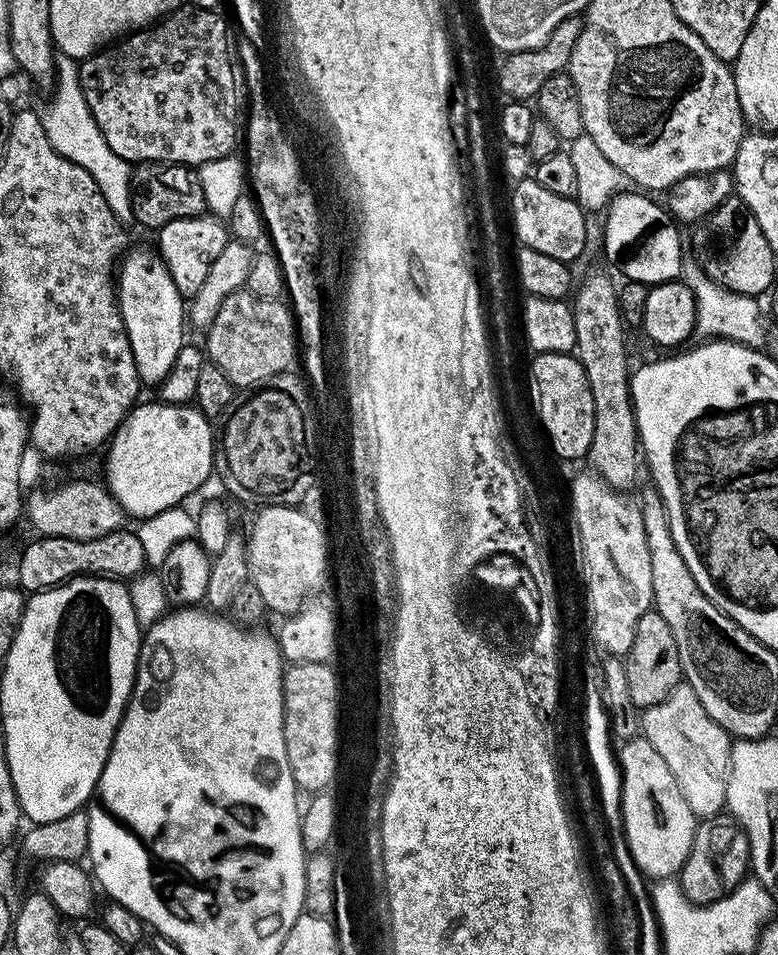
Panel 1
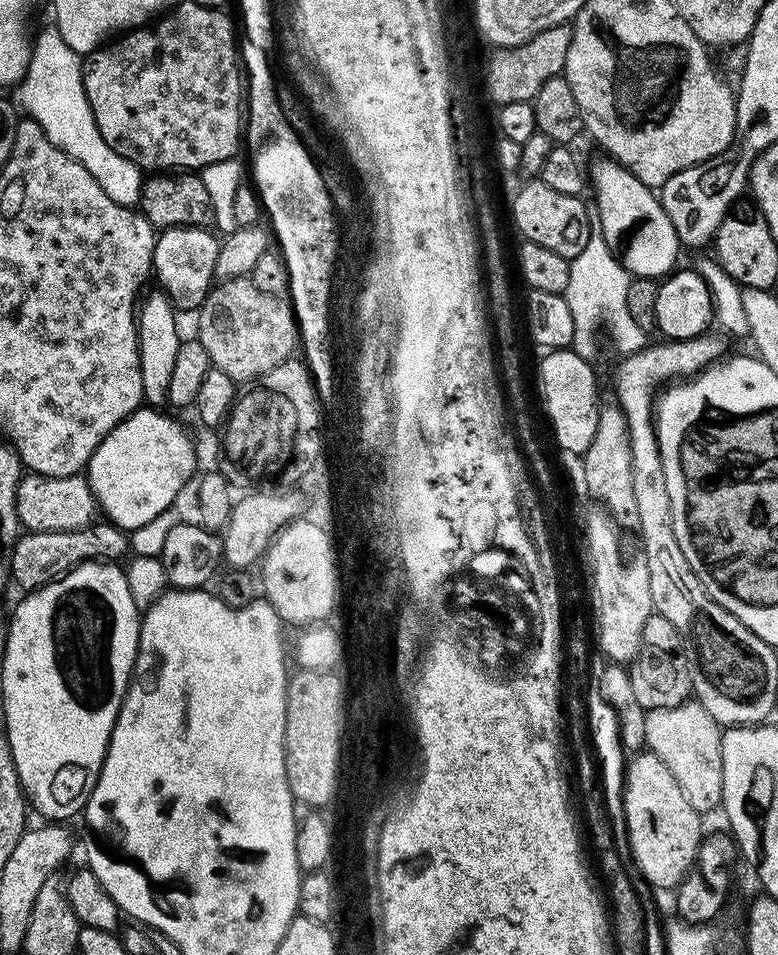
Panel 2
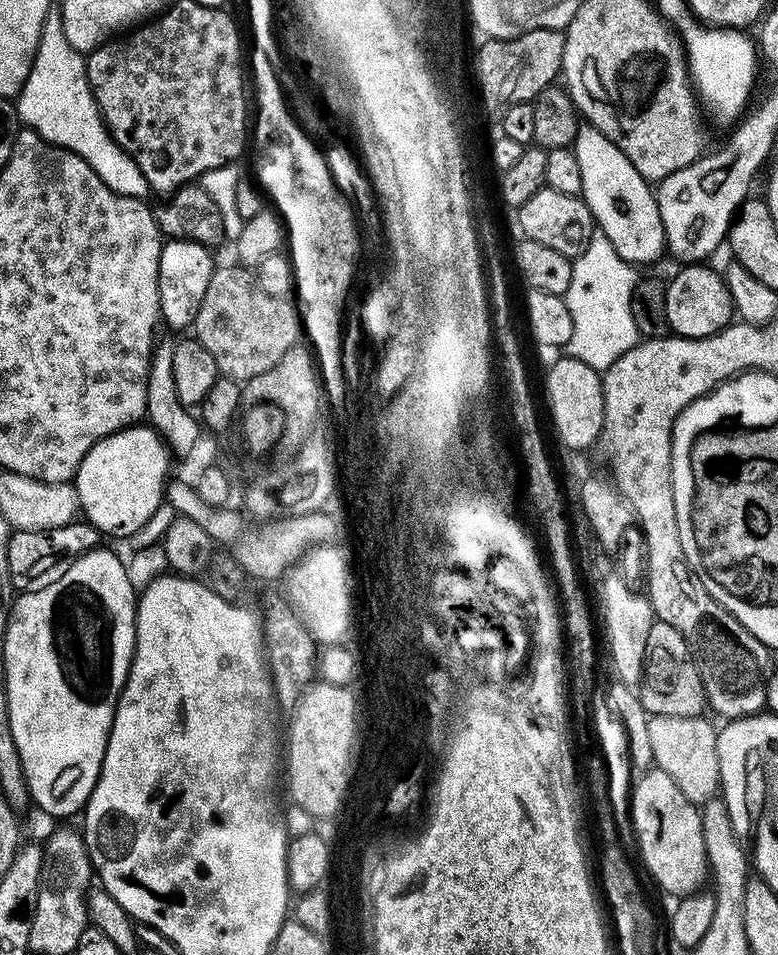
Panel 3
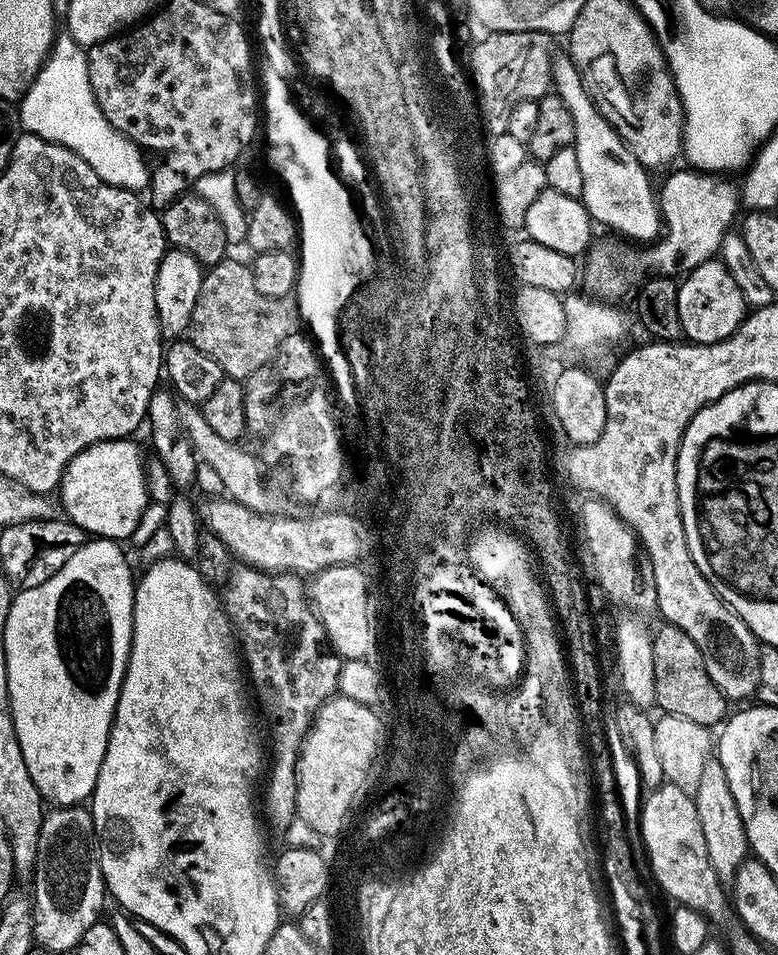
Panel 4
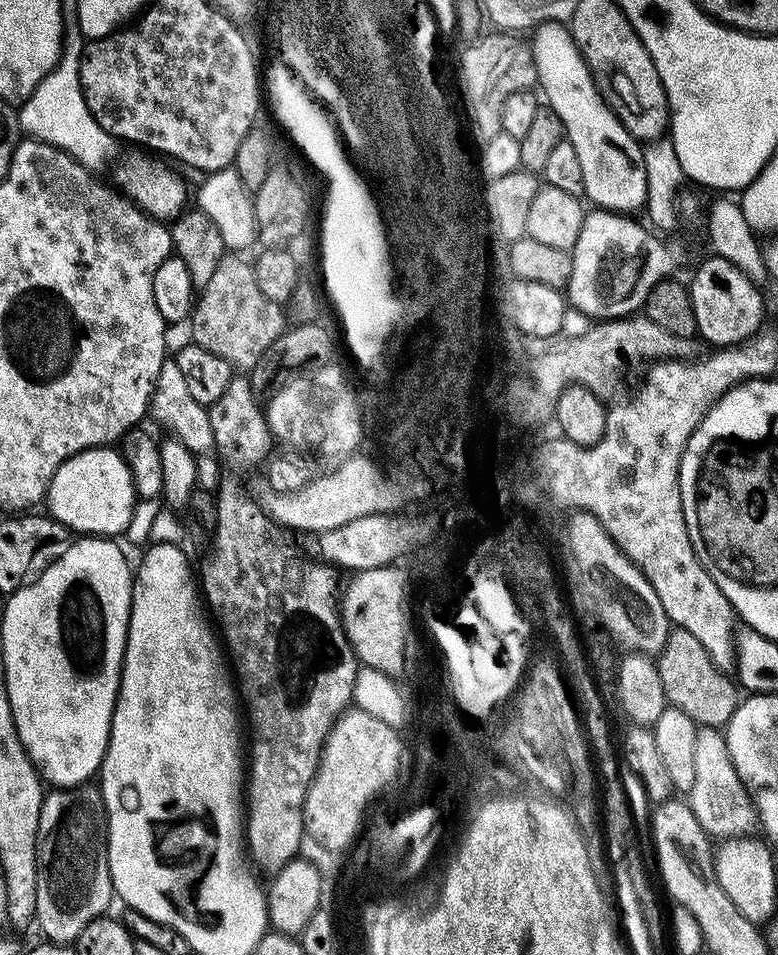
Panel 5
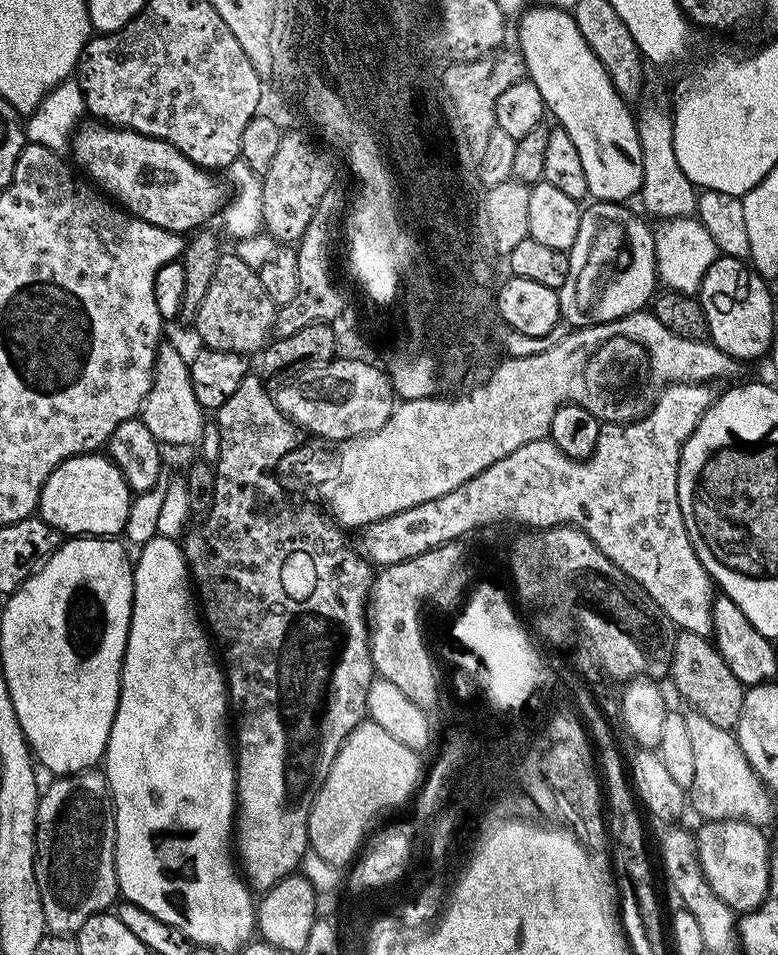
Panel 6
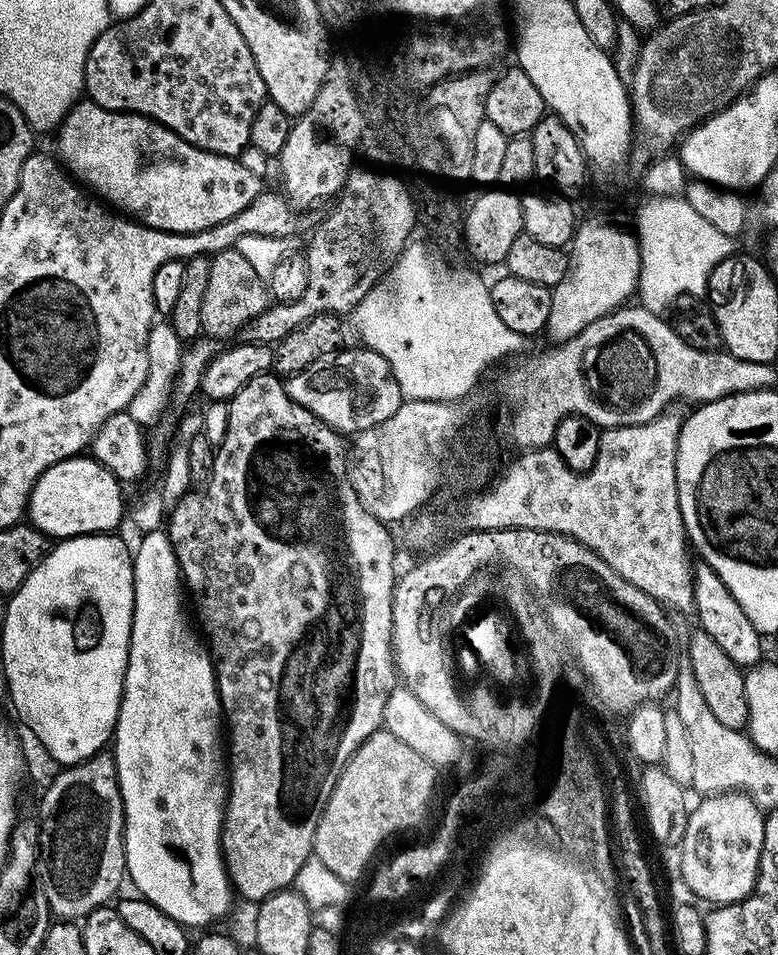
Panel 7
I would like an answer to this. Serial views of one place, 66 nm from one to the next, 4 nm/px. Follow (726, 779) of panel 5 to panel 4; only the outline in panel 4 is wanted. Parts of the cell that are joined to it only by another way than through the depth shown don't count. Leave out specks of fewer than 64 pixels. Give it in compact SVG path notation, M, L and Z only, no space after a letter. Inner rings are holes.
M710 758L706 762L694 799L698 810L698 822L702 822L702 834L706 834L706 854L710 854L710 862L721 884L731 885L738 866L749 855L750 849L742 818L738 814L738 806L734 802L734 794L730 794L730 786L726 782L726 774L719 760Z

